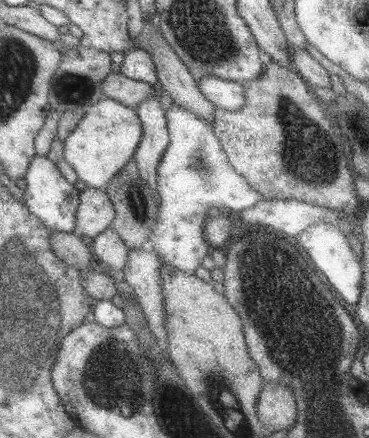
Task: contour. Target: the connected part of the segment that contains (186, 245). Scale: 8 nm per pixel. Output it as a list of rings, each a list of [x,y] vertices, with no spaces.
[[[173,103],[166,111],[166,120],[170,142],[167,149],[164,149],[163,157],[157,166],[156,182],[160,203],[156,220],[150,231],[149,247],[156,252],[162,263],[164,261],[163,265],[173,266],[183,272],[193,274],[196,269],[201,267],[203,259],[211,255],[213,250],[204,231],[209,218],[209,209],[211,207],[218,209],[229,207],[232,211],[240,212],[259,203],[261,195],[253,190],[247,180],[234,170],[228,155],[222,148],[221,140],[205,118],[190,109]]]

